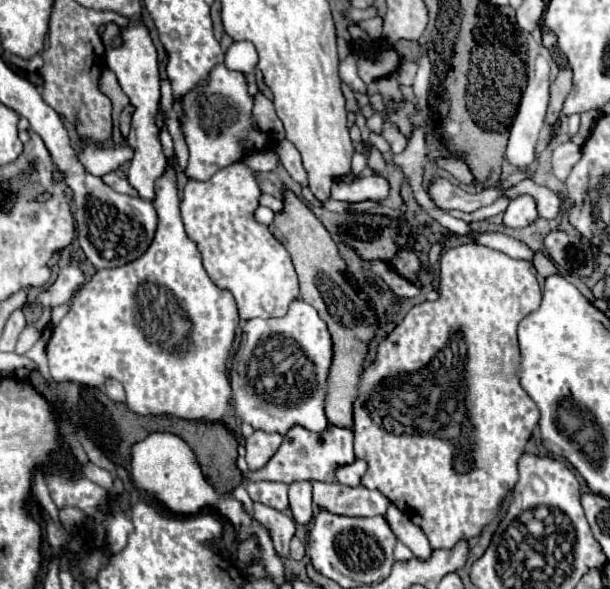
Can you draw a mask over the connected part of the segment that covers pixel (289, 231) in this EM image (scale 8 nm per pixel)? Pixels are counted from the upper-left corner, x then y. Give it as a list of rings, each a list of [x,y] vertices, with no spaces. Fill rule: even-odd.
[[[283,189],[283,211],[275,213],[275,221],[269,225],[269,231],[289,251],[293,267],[299,275],[301,299],[307,301],[309,305],[315,305],[319,317],[323,317],[323,321],[327,323],[327,329],[335,345],[335,357],[331,361],[327,377],[327,397],[325,397],[327,419],[333,425],[351,427],[353,425],[351,407],[357,397],[357,383],[363,371],[367,343],[373,339],[379,327],[377,315],[365,309],[365,303],[341,277],[341,271],[345,271],[345,263],[337,253],[335,241],[321,225],[321,221],[313,215],[313,211],[291,189]]]

